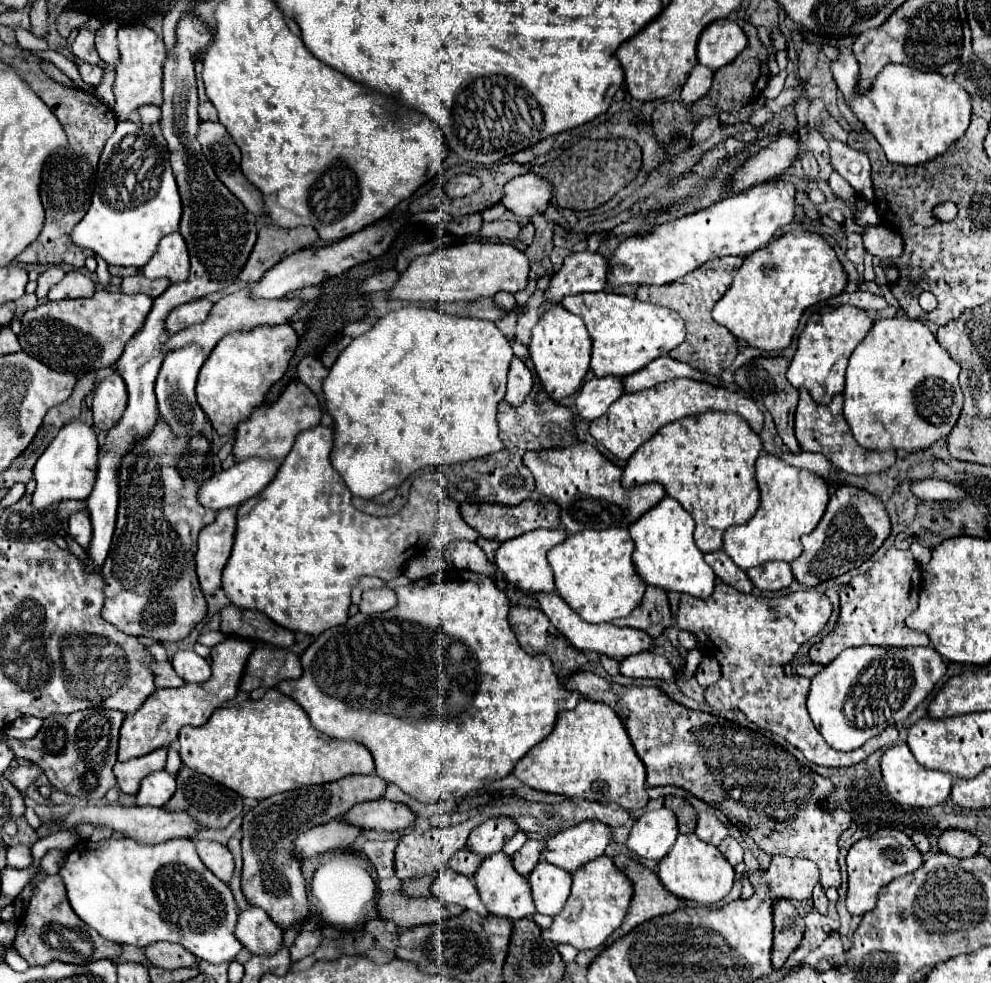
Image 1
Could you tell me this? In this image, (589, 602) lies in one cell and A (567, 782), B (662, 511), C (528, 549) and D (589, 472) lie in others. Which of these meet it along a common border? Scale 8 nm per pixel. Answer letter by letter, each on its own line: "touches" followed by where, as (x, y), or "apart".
A: apart
B: touches (632, 560)
C: touches (550, 564)
D: touches (598, 529)

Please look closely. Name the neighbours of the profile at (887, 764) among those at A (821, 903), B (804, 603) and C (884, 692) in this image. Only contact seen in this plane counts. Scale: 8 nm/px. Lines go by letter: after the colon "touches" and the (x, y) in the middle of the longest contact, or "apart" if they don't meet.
A: apart
B: touches (889, 746)
C: apart

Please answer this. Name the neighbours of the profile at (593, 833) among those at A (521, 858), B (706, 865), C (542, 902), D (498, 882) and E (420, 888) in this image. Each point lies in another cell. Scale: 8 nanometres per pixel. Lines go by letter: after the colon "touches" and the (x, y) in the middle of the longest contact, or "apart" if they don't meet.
A: touches (542, 848)
B: apart
C: touches (556, 865)
D: apart
E: apart

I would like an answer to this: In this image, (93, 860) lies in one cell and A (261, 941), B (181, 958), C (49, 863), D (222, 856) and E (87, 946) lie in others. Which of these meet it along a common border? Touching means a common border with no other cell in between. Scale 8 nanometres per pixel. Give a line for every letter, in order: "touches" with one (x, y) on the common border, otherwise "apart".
A: touches (233, 931)
B: touches (176, 943)
C: touches (62, 864)
D: touches (206, 866)
E: touches (80, 918)

